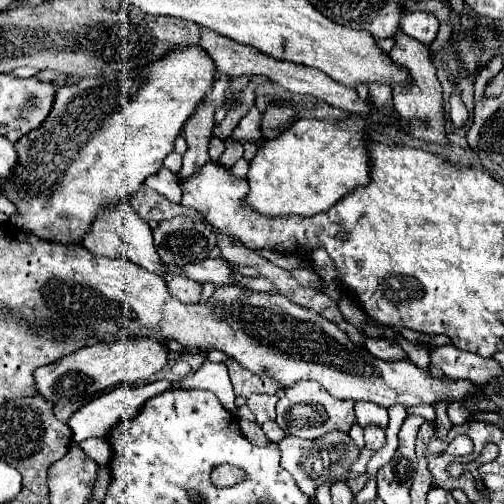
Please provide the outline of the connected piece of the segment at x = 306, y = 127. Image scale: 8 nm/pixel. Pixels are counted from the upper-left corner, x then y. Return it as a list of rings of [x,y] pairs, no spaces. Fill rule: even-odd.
[[[371,104],[373,114],[347,122],[299,118],[279,138],[259,146],[249,164],[249,194],[245,204],[263,216],[315,216],[327,212],[339,198],[369,180],[369,160],[365,150],[365,120],[379,124],[381,112]]]

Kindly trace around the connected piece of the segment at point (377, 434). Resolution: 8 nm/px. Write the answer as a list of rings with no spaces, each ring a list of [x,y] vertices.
[[[377,426],[365,428],[365,446],[367,446],[369,450],[377,452],[379,448],[383,448],[385,442],[387,442],[387,438],[385,438],[385,432],[383,432],[381,428],[377,428]]]

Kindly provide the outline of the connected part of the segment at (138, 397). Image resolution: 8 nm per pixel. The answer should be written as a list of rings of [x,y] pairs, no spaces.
[[[157,380],[153,384],[145,384],[145,386],[117,386],[113,388],[111,392],[91,400],[89,404],[85,404],[81,410],[77,410],[71,418],[69,418],[69,428],[73,432],[73,440],[75,442],[81,442],[85,438],[107,438],[107,434],[111,432],[111,428],[115,424],[119,424],[121,420],[127,420],[127,418],[135,418],[141,408],[143,408],[143,402],[147,402],[149,398],[165,392],[171,388],[171,382],[169,380]]]

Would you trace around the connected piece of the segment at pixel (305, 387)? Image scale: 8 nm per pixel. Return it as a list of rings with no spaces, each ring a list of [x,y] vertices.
[[[299,382],[293,388],[287,388],[283,392],[283,398],[279,398],[275,422],[285,430],[285,434],[299,436],[305,440],[317,440],[335,430],[349,434],[349,430],[357,424],[353,406],[355,406],[353,400],[335,400],[321,384]]]

